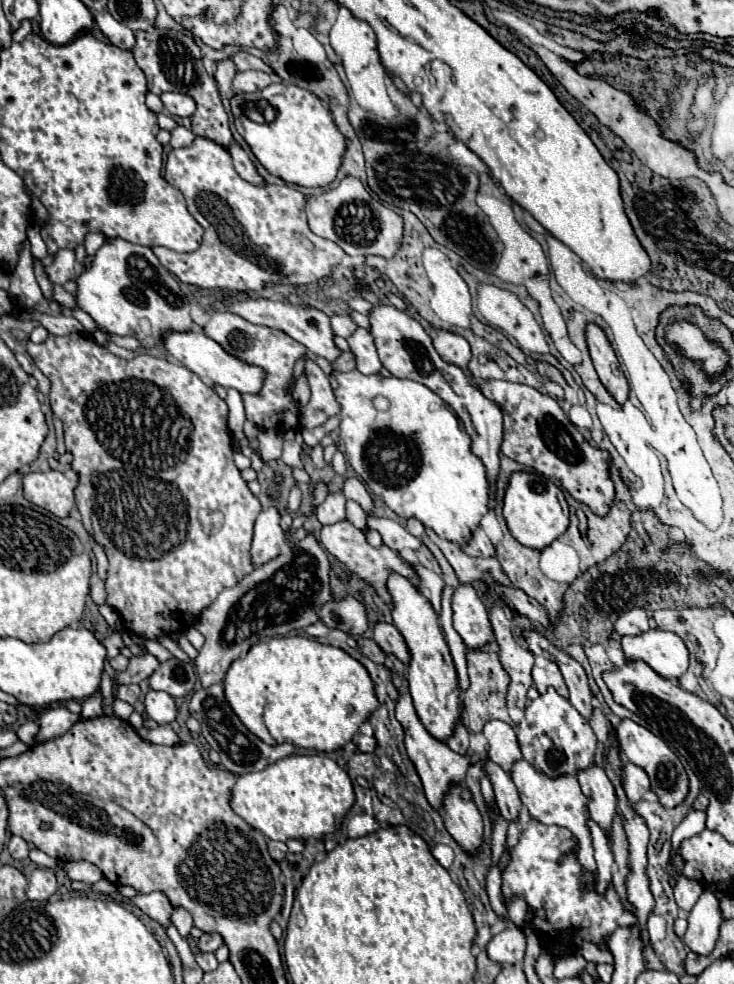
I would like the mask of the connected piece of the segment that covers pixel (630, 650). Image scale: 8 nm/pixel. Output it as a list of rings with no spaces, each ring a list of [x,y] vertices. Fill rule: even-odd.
[[[650,629],[636,637],[622,637],[622,649],[628,659],[644,661],[664,679],[678,679],[688,669],[688,649],[670,631]]]

